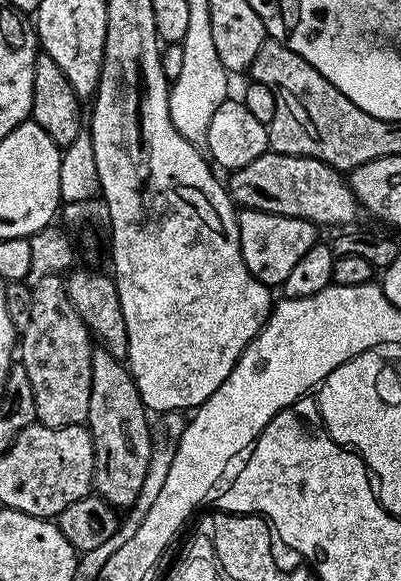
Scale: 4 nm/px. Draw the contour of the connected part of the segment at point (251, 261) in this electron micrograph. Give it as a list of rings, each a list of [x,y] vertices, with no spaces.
[[[242,209],[238,213],[240,251],[248,271],[258,281],[271,287],[280,287],[288,279],[292,267],[319,240],[319,230],[304,219],[265,213],[255,209]]]

